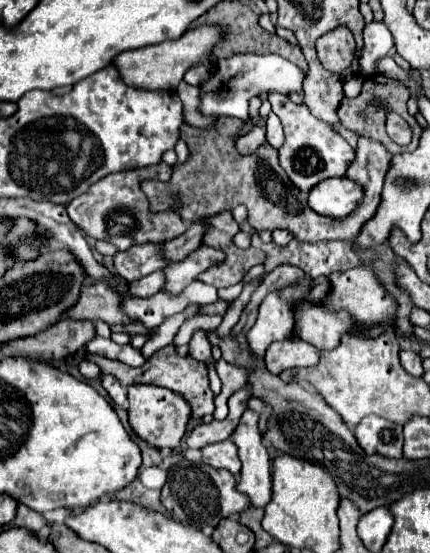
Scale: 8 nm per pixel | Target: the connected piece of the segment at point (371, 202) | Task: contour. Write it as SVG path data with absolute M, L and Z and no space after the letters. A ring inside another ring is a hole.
M223 116L213 130L197 130L191 126L181 126L179 134L187 142L191 156L185 164L175 164L173 176L167 184L167 188L173 194L147 194L151 200L151 210L173 210L177 212L187 224L197 222L201 218L207 218L209 214L219 214L221 210L233 210L239 204L247 206L249 210L249 224L255 230L275 230L285 228L291 230L299 242L319 242L329 238L357 238L363 224L373 218L377 212L377 206L381 202L381 188L387 170L391 168L391 154L387 148L373 140L361 136L357 142L355 158L351 160L353 166L349 166L347 174L353 182L357 182L365 196L363 202L353 210L347 218L341 218L333 222L333 218L319 216L317 212L309 210L307 196L293 186L293 182L287 178L287 174L281 170L277 162L277 150L273 150L269 144L263 144L255 154L251 156L239 156L235 148L235 134L243 126L241 120ZM175 198L179 198L181 208L171 208Z

